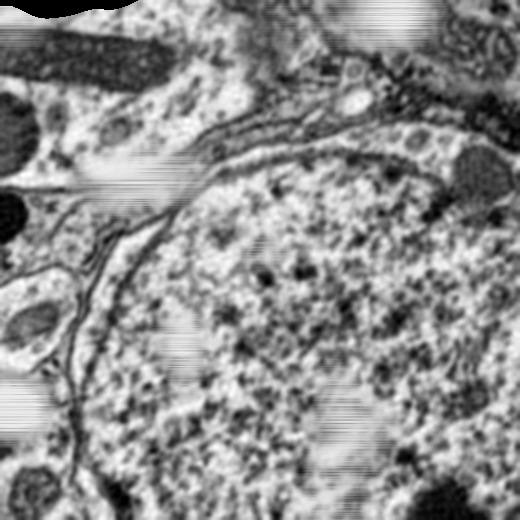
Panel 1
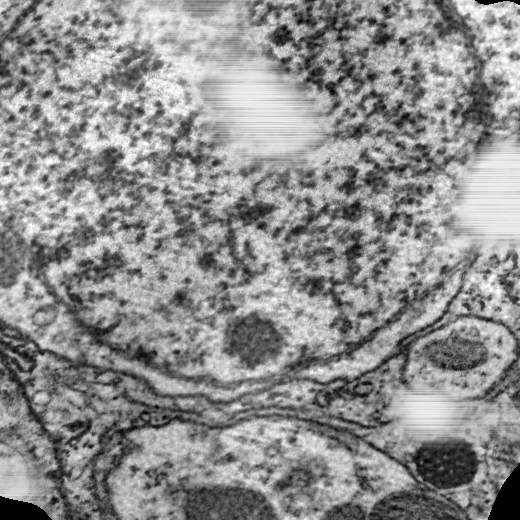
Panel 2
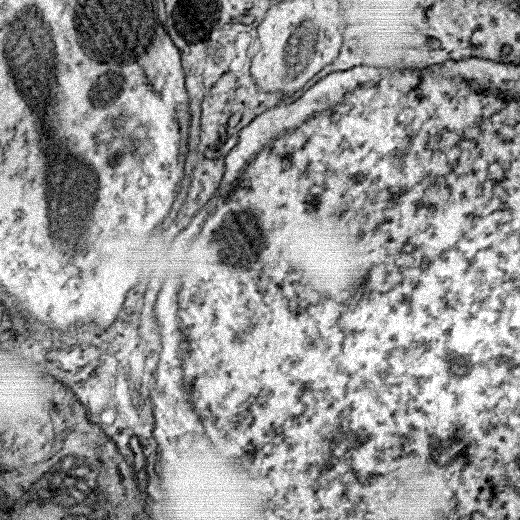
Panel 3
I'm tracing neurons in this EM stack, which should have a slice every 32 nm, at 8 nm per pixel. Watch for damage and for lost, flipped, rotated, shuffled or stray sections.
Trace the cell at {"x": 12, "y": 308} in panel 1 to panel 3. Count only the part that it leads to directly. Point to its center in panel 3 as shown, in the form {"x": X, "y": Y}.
{"x": 300, "y": 37}

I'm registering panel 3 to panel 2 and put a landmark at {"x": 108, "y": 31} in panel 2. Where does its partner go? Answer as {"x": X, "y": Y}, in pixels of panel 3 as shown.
{"x": 474, "y": 486}

